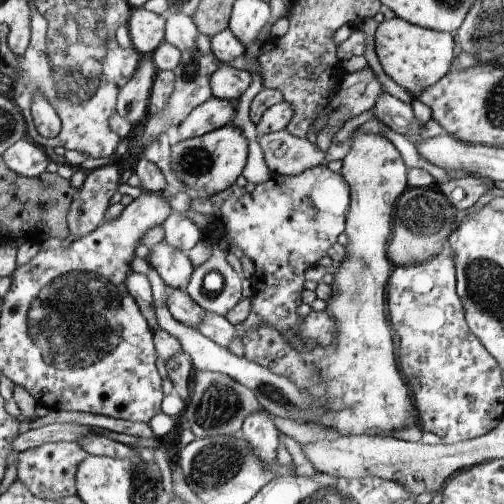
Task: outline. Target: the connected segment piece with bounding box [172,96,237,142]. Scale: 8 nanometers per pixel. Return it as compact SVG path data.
M212 97L198 105L185 119L181 119L172 132L178 142L206 135L232 122L237 111L236 102Z

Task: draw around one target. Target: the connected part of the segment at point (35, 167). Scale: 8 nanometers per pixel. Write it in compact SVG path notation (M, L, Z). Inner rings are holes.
M27 137L12 144L4 152L3 158L8 168L25 177L40 176L48 166L48 156L44 154L42 147L38 148Z

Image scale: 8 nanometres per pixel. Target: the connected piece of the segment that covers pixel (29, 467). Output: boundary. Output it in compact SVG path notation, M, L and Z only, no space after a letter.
M58 441L42 444L36 448L24 450L19 454L17 481L23 482L31 493L41 499L56 500L67 496L77 496L76 472L80 463L90 456L77 442Z

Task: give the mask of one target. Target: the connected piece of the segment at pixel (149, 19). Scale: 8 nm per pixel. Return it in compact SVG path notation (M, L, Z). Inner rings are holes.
M136 7L126 26L138 52L150 57L166 40L166 17L144 7Z

